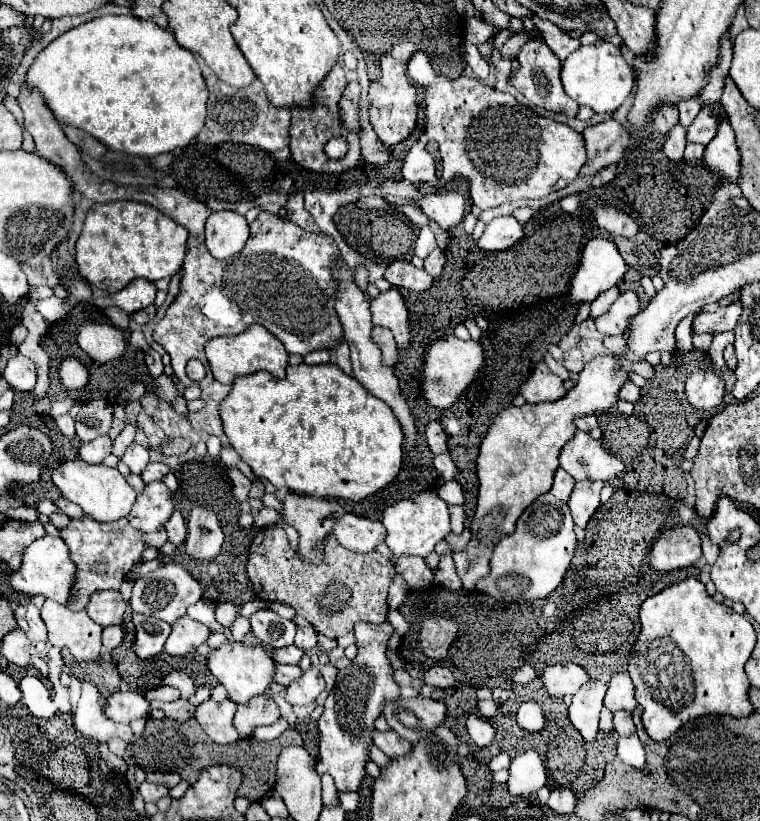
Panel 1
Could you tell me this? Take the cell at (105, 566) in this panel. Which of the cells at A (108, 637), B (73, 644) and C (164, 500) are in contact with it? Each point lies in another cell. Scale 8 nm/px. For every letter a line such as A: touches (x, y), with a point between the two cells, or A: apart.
A: apart
B: touches (73, 610)
C: touches (142, 530)

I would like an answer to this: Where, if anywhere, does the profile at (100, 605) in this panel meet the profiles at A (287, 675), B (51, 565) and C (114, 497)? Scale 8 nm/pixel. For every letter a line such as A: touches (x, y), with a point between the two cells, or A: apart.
A: apart
B: apart
C: apart

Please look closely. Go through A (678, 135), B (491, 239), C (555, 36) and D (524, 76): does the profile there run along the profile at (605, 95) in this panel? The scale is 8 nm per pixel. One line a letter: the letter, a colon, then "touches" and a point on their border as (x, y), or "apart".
A: apart
B: apart
C: touches (569, 54)
D: touches (563, 87)

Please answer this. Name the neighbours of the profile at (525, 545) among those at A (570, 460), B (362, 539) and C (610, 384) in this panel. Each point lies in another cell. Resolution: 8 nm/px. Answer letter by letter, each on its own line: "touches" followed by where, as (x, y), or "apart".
A: apart
B: apart
C: touches (503, 537)

